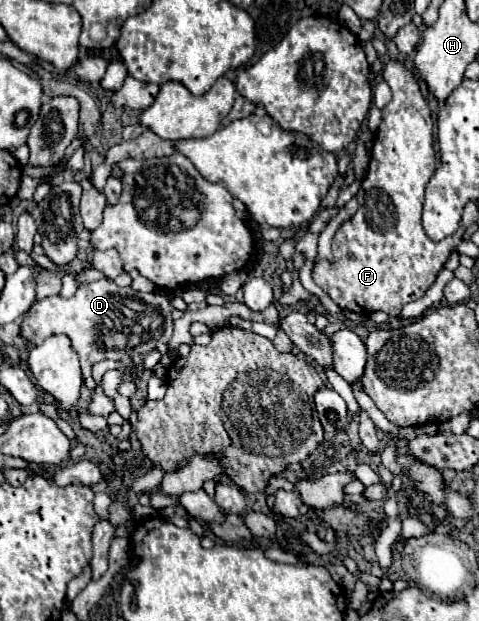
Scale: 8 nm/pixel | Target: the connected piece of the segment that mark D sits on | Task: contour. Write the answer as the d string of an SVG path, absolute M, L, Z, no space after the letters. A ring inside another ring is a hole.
M99 279L79 287L71 299L51 295L35 301L23 315L19 331L21 337L33 347L41 345L51 335L67 335L79 357L85 387L95 391L97 383L91 379L91 367L95 363L105 359L125 359L127 363L151 353L153 349L161 349L173 335L173 319L165 295L139 293L131 287L117 287L111 279Z

